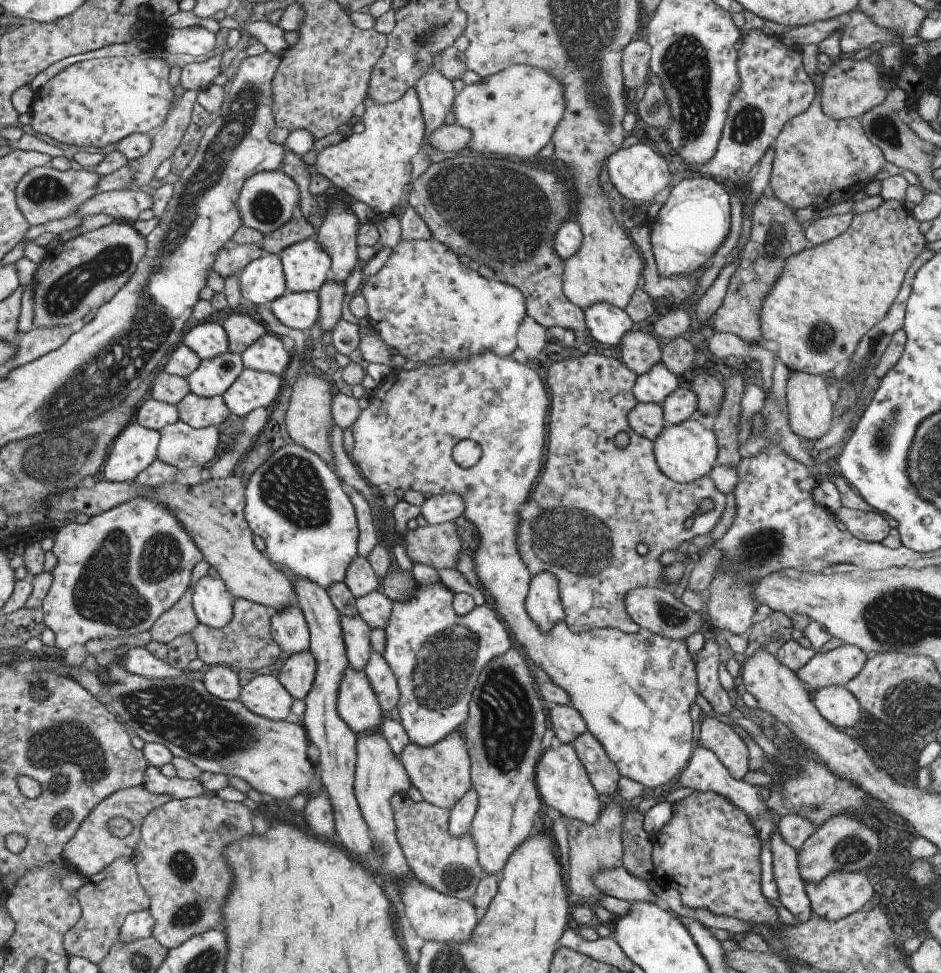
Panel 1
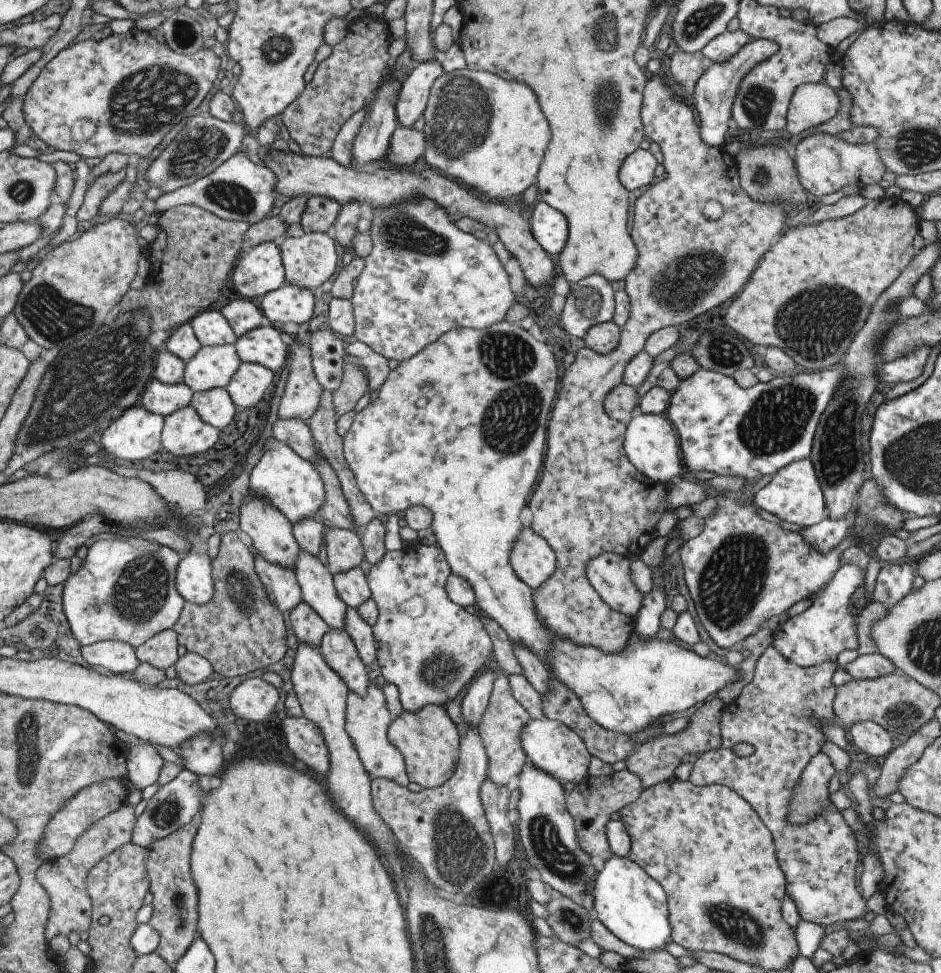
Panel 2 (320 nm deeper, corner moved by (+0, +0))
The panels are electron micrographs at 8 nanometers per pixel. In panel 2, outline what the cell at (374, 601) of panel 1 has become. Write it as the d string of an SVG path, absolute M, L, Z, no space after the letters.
M358 566L332 574L332 583L336 595L346 607L356 609L370 597L366 576Z

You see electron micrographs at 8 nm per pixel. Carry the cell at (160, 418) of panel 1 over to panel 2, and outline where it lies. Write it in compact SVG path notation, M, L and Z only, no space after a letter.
M151 378L137 402L146 411L160 414L165 418L170 412L189 403L192 394L192 390L183 381L167 384Z

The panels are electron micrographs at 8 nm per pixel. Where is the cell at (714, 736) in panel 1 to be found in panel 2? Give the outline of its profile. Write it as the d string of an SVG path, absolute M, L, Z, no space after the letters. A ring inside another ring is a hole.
M769 645L757 658L751 680L741 688L737 698L725 703L722 708L719 723L720 746L715 750L701 753L693 762L688 777L695 786L725 785L749 803L770 832L774 855L785 879L786 897L796 906L801 920L827 929L835 922L863 919L867 912L865 900L857 892L854 884L855 867L859 861L854 834L843 820L840 810L831 802L825 811L821 811L803 824L790 823L786 821L786 816L787 804L794 794L794 787L800 779L800 774L811 757L827 742L817 721L840 725L832 711L836 686L832 683L831 677L836 667L837 664L829 661L814 667L800 667L784 659ZM739 742L749 743L749 746L753 746L753 752L746 757L737 757L731 748Z

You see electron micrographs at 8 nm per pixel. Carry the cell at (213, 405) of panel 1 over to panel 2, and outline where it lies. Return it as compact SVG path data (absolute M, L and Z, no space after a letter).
M225 387L212 388L203 392L195 391L191 395L189 404L203 422L218 429L227 426L231 416L237 410Z

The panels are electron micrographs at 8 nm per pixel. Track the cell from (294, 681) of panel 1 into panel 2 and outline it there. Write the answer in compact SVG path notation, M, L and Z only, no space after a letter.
M303 601L289 611L289 622L297 642L306 642L312 647L318 646L321 637L329 629L323 619Z

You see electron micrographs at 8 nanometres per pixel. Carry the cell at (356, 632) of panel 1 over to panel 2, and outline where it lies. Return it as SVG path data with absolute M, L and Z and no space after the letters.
M299 549L294 562L294 573L300 588L300 600L306 602L329 629L343 629L347 607L336 595L329 569L315 555Z

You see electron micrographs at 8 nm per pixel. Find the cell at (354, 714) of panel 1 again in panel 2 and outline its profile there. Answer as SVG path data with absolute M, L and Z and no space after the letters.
M327 629L317 647L327 666L343 679L348 690L363 696L370 682L367 678L369 670L344 629Z

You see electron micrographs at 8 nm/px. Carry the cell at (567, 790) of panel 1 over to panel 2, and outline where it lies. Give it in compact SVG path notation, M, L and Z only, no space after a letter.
M545 716L529 719L519 733L519 742L527 760L538 769L554 776L561 784L580 783L588 777L588 762L591 758L583 741L565 724Z

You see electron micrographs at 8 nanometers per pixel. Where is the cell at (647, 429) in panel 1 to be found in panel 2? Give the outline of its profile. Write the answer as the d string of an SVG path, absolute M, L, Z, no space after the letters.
M621 382L605 395L602 407L607 416L625 425L633 416L633 410L638 406L638 402L639 397L636 396L636 390Z

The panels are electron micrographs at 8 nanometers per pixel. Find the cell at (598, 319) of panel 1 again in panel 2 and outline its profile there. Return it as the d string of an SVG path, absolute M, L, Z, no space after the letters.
M589 275L581 280L578 280L576 283L573 283L569 287L568 294L564 300L563 309L561 310L558 319L560 320L560 326L571 336L577 336L577 338L582 338L585 334L585 331L594 324L602 323L605 321L611 321L614 313L614 291L609 285L609 281L604 279L599 275Z

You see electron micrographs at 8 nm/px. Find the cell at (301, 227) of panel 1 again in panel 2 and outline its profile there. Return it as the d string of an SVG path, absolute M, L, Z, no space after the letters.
M313 195L306 200L300 216L300 225L306 232L325 232L332 226L340 209L340 204L329 197Z

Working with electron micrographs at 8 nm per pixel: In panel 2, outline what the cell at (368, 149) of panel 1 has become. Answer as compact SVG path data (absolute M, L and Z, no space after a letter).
M440 59L421 61L401 82L394 106L397 122L409 127L424 111L431 84L438 76L445 74Z

